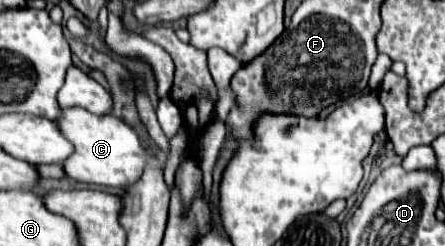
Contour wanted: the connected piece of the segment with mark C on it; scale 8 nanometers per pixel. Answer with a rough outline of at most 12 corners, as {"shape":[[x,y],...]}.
{"shape":[[65,110],[77,182],[129,188],[147,166],[137,132],[117,116]]}

